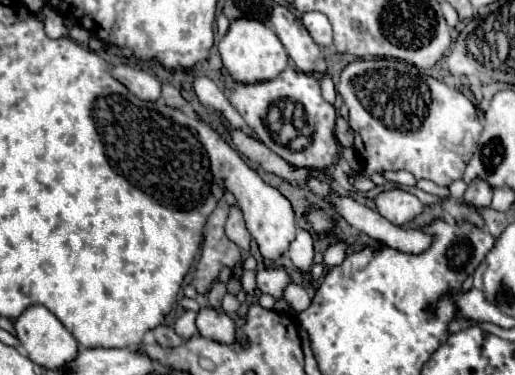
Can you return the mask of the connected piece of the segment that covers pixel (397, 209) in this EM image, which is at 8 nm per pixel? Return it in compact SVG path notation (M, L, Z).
M386 189L374 201L376 201L378 213L394 225L404 225L412 221L424 209L420 199L404 189Z

